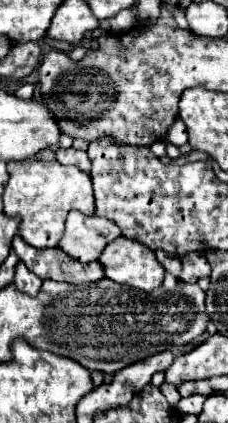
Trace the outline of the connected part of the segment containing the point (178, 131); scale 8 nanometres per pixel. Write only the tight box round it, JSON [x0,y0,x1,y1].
[164,118,188,146]

